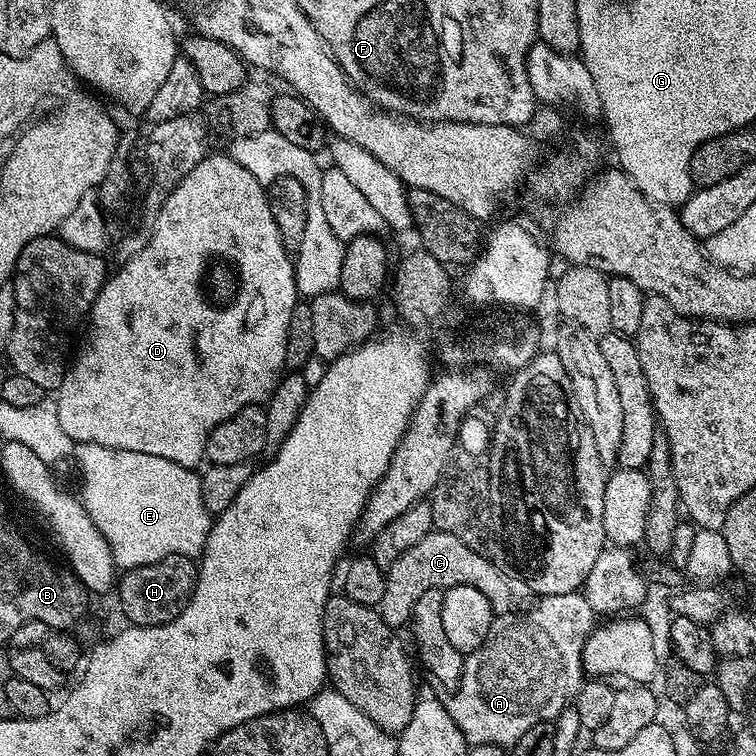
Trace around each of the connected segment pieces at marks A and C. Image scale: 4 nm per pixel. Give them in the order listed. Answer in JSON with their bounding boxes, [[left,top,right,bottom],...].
[[446,592,597,746],[378,530,506,626]]

